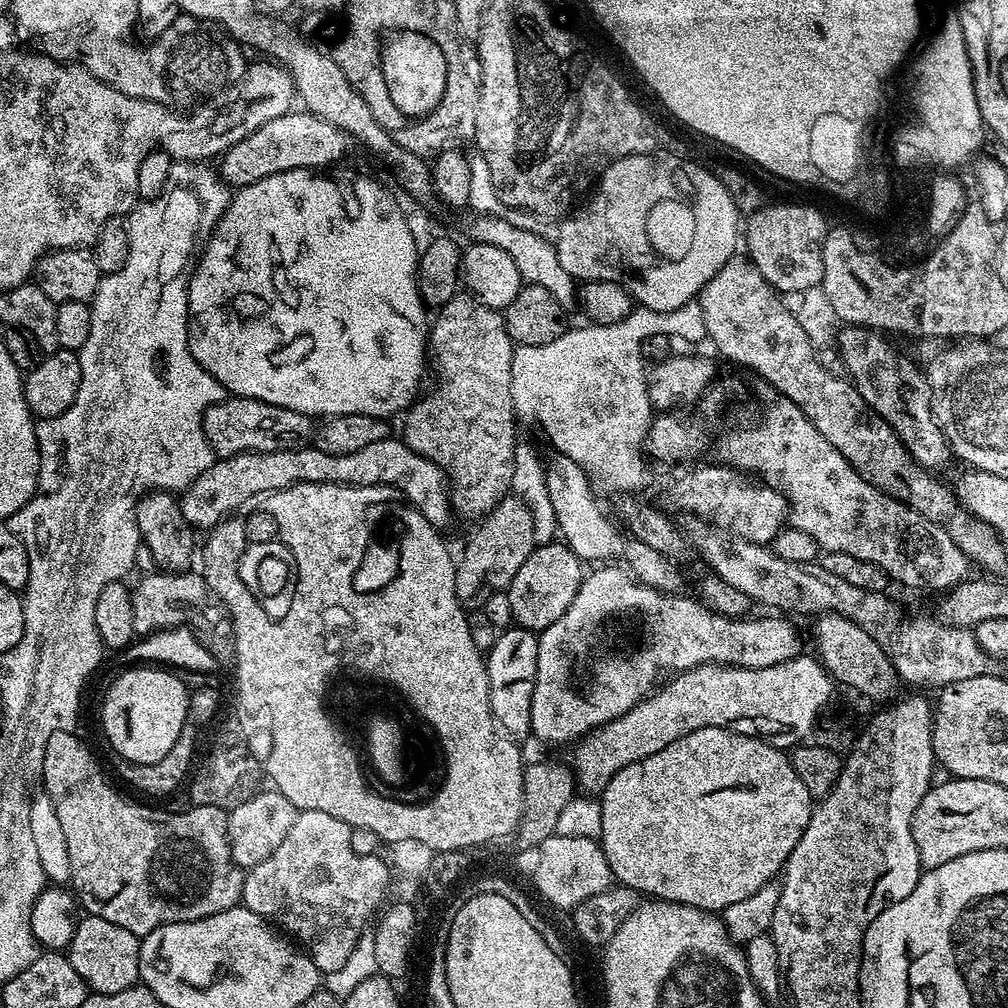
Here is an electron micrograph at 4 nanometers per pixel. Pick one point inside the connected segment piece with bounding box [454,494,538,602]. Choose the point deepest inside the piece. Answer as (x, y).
(503, 539)

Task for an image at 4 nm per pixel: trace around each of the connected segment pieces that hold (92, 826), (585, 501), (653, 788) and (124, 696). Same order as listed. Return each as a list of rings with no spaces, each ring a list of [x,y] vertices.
[[[75,731],[52,732],[50,738],[44,741],[44,788],[43,791],[52,798],[52,805],[58,814],[58,822],[62,822],[62,834],[66,834],[66,846],[70,849],[70,866],[72,867],[71,883],[76,884],[75,891],[78,900],[84,903],[84,912],[97,916],[106,922],[114,922],[114,926],[122,926],[130,930],[138,938],[148,936],[162,924],[177,924],[178,922],[194,922],[202,918],[210,918],[214,914],[222,914],[226,910],[237,907],[244,895],[245,873],[236,867],[232,861],[232,851],[228,845],[228,812],[218,806],[188,806],[185,812],[163,812],[160,808],[147,808],[144,804],[135,804],[124,796],[119,796],[108,785],[104,772],[98,761],[92,757],[92,752],[76,737]]]
[[[553,451],[551,455],[552,461],[547,461],[547,476],[542,488],[548,496],[550,510],[562,534],[561,539],[584,562],[614,562],[621,559],[623,535],[605,518],[586,473],[565,452]]]
[[[729,728],[694,730],[670,742],[670,746],[658,750],[658,754],[650,754],[650,758],[642,758],[618,770],[618,774],[610,778],[604,791],[599,793],[598,799],[602,810],[602,834],[599,843],[610,862],[613,877],[623,887],[632,888],[638,894],[644,895],[645,892],[645,897],[655,898],[657,901],[689,904],[713,914],[723,913],[726,906],[734,906],[734,902],[742,902],[742,898],[750,898],[750,894],[754,894],[762,886],[773,883],[781,875],[784,865],[787,864],[794,846],[798,846],[814,811],[814,798],[810,790],[806,790],[802,778],[798,778],[787,751],[781,750],[775,743],[763,738],[747,736]]]
[[[132,666],[124,672],[108,688],[104,696],[104,709],[100,716],[104,719],[104,732],[112,743],[113,753],[134,764],[153,764],[166,754],[170,754],[170,748],[182,734],[182,730],[189,723],[190,717],[190,688],[187,688],[179,680],[177,673],[172,670],[165,670],[160,666]]]

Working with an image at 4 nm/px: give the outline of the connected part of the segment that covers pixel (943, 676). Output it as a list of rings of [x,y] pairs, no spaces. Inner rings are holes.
[[[819,562],[812,563],[812,572],[816,577],[824,576],[832,588],[836,588],[836,604],[844,608],[844,617],[852,620],[890,658],[897,677],[908,684],[921,684],[924,688],[939,690],[950,682],[962,682],[966,678],[987,676],[993,671],[993,657],[983,648],[971,627],[957,627],[951,622],[931,620],[928,616],[907,616],[894,601],[891,595],[883,592],[860,590],[850,582],[844,582],[830,570],[822,570]]]

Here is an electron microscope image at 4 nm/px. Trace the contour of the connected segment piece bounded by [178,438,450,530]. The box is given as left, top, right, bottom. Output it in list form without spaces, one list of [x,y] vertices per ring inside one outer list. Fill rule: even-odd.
[[[389,438],[370,442],[368,446],[362,446],[360,450],[350,453],[328,454],[311,446],[293,446],[291,448],[279,448],[276,452],[239,452],[236,456],[226,456],[217,459],[205,472],[197,474],[195,478],[179,493],[180,509],[191,524],[193,529],[211,529],[213,524],[225,519],[239,504],[247,502],[251,496],[277,492],[279,488],[288,488],[291,484],[303,484],[305,481],[318,482],[319,484],[386,484],[395,486],[408,495],[408,500],[413,504],[419,515],[426,517],[432,525],[440,526],[447,516],[450,516],[450,498],[446,493],[446,477],[433,460],[420,456],[414,450],[410,450],[403,439]]]

